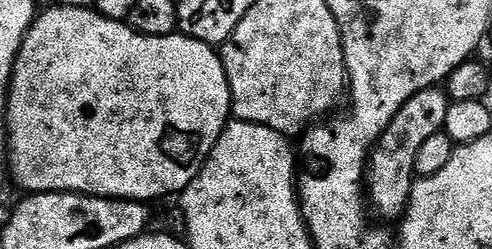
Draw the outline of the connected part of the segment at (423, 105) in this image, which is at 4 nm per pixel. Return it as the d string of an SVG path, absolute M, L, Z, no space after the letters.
M432 86L415 93L389 124L387 130L378 140L373 152L373 159L369 164L367 174L367 188L371 190L369 196L376 208L380 211L380 217L386 220L397 220L402 217L404 209L409 201L409 194L414 184L415 160L421 146L440 133L448 121L450 99L441 90L442 87Z

